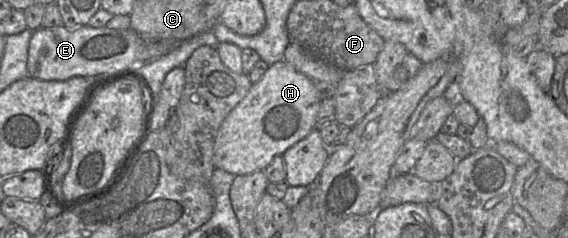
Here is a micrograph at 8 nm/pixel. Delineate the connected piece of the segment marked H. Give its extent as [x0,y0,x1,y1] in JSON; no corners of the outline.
[213,60,321,176]

